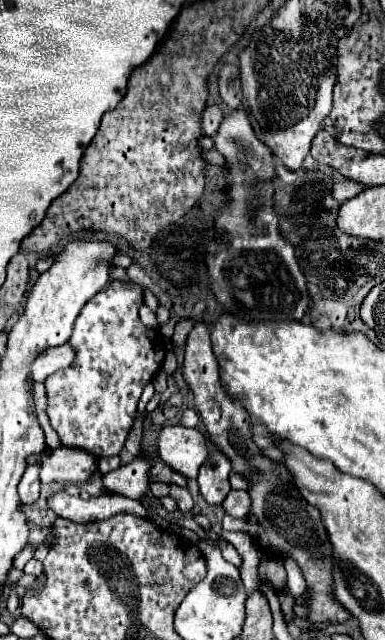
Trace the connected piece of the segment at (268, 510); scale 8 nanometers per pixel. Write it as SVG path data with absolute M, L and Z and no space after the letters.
M196 324L196 338L186 340L182 376L194 394L196 410L200 412L200 418L210 434L210 440L220 448L220 452L224 452L232 460L232 468L236 472L242 472L244 476L254 480L252 488L248 490L252 496L250 514L246 518L232 518L226 514L222 520L222 528L224 530L244 530L256 540L256 544L262 550L268 546L280 548L288 552L300 564L302 574L308 582L308 590L312 592L312 598L308 602L310 606L308 620L332 622L332 624L348 620L350 614L346 614L342 606L334 606L336 602L332 602L332 590L330 590L332 586L332 578L330 578L332 546L328 546L328 538L326 538L324 524L320 522L320 514L314 506L308 506L306 502L302 502L300 494L296 494L290 474L278 462L262 458L258 448L252 444L250 416L240 402L230 398L226 386L222 386L220 366L212 352L210 334L204 324Z

